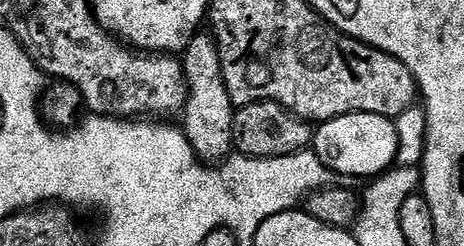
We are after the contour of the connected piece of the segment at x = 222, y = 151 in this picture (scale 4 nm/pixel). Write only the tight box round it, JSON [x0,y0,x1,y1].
[182,36,234,163]

